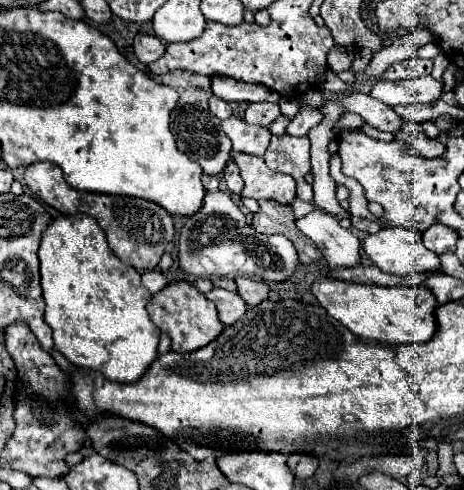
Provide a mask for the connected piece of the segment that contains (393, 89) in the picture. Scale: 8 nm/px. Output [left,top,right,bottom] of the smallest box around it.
[369,76,443,106]

